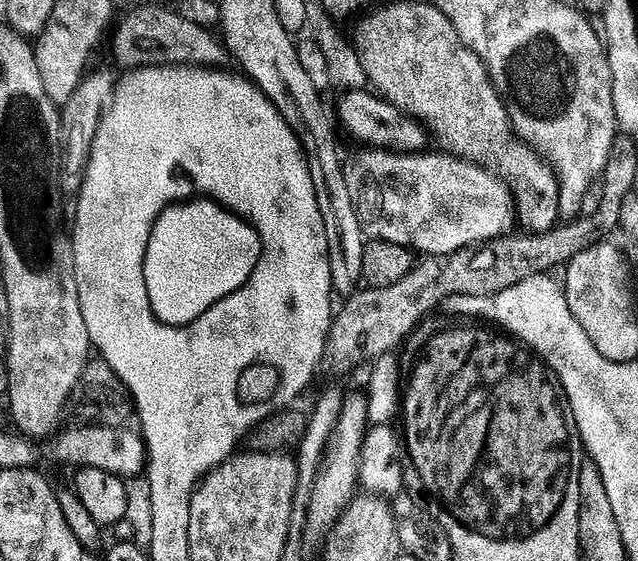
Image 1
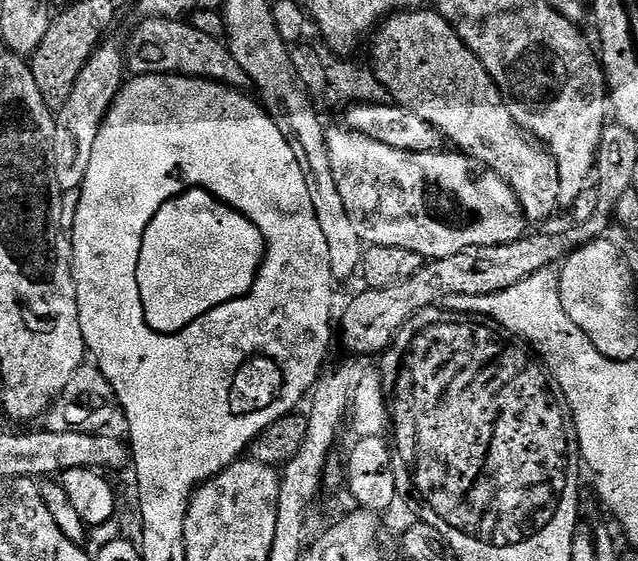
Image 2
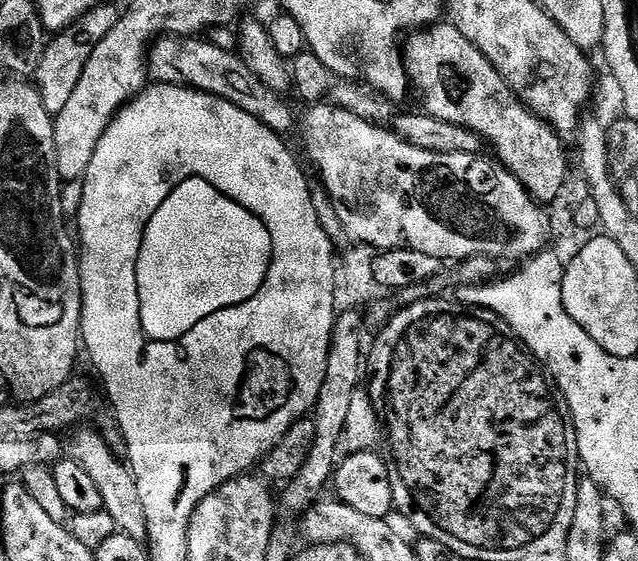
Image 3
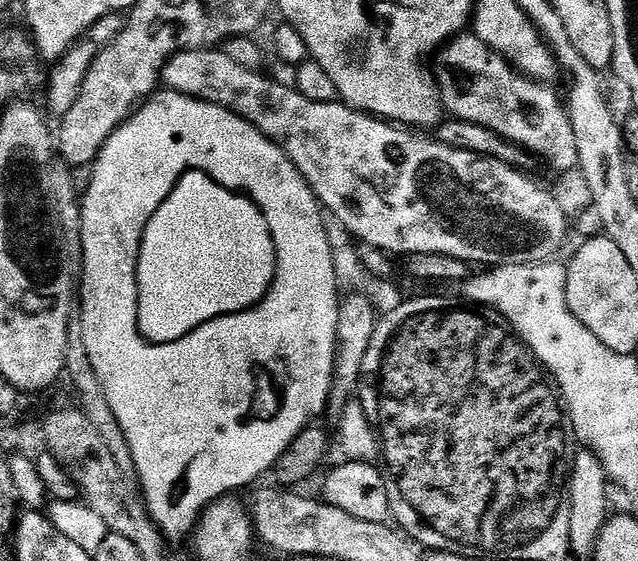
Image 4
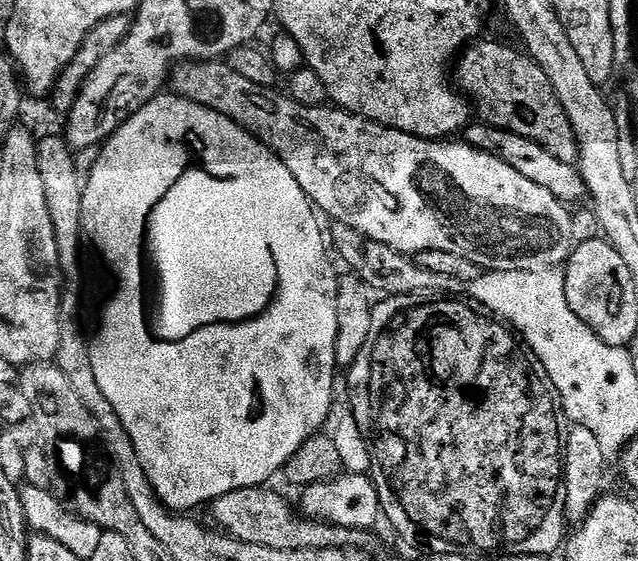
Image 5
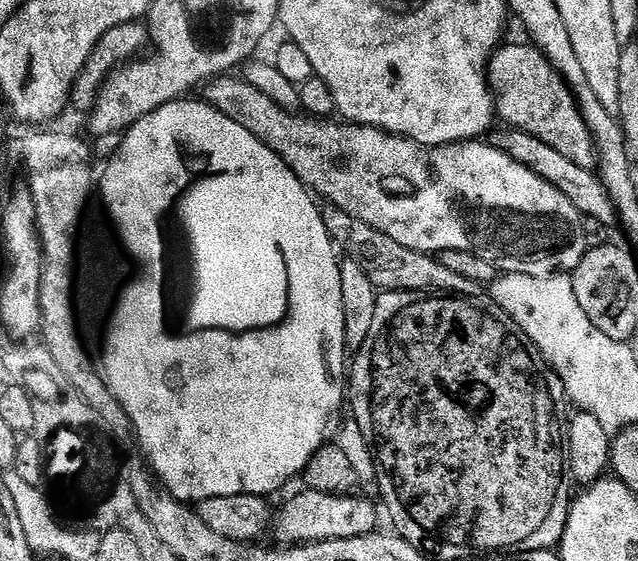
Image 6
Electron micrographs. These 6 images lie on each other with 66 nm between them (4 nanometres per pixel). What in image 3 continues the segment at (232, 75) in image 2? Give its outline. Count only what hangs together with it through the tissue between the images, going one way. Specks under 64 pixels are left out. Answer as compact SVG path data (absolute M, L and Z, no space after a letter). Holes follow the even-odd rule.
M165 34L149 47L148 80L158 84L177 84L183 88L193 88L206 94L214 94L226 102L234 102L246 114L254 114L268 128L281 134L288 134L292 128L292 112L285 97L270 90L266 82L254 74L250 66L235 51L227 52L216 44L200 36L174 36Z

